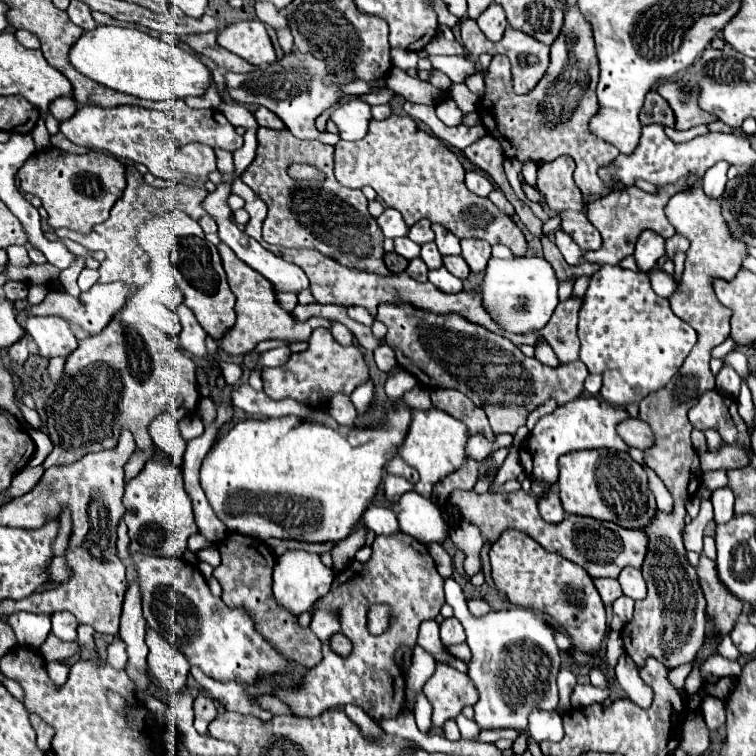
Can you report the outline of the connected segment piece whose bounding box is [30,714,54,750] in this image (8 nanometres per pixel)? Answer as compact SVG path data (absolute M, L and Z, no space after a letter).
M30 714L30 722L38 734L38 746L42 750L50 750L50 742L52 742L52 736L54 736L54 728L50 724L46 724L38 714Z

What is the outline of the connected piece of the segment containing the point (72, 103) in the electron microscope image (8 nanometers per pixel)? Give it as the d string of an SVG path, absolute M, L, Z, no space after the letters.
M62 96L62 98L56 98L52 104L50 104L50 112L56 120L68 120L74 116L74 112L78 110L78 104L72 96Z

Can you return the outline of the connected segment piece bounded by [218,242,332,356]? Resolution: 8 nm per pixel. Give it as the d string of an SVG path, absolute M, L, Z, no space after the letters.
M218 244L218 250L220 250L220 256L222 256L222 262L224 262L224 270L228 274L228 284L230 284L230 290L234 292L236 296L236 324L234 328L222 338L220 342L220 348L226 352L226 354L250 354L258 342L262 340L288 340L290 344L298 342L298 340L308 340L312 330L316 328L330 328L332 320L328 318L310 318L308 322L296 322L292 314L286 314L280 304L276 302L276 294L274 294L274 288L268 280L264 280L262 274L254 272L250 266L242 264L242 260L238 260L238 256L234 256L234 252L230 252L230 246L226 244Z

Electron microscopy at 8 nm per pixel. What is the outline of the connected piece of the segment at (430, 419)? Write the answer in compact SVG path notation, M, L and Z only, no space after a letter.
M430 408L430 410L414 410L412 412L412 424L410 424L410 432L404 440L404 444L398 448L398 454L402 456L402 460L406 464L410 464L412 468L418 470L420 474L420 482L416 484L416 492L430 498L432 488L446 476L450 476L452 472L460 470L464 466L464 462L468 460L466 454L466 442L468 442L470 434L468 428L452 418L450 414L438 410L438 408Z

